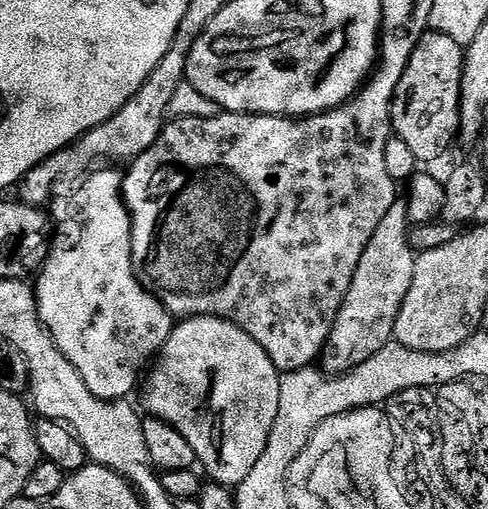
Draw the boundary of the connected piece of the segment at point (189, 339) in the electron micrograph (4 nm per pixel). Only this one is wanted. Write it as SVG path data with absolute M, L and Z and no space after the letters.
M194 315L174 326L144 380L145 407L149 410L146 412L187 437L187 445L191 445L197 463L205 466L204 474L209 474L212 482L236 489L254 468L255 461L263 457L267 437L271 437L271 425L275 425L279 413L281 377L282 372L267 357L263 345L239 329L239 325L214 315Z

